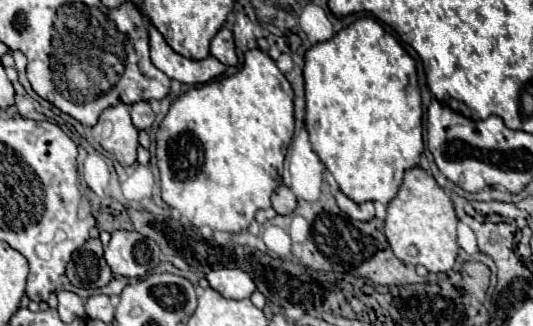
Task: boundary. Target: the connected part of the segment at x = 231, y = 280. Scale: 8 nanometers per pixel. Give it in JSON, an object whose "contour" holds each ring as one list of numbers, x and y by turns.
{"contour":[[229,268,213,270,207,274,207,280,211,288,225,298,241,300,241,298,249,298,255,292,253,280,243,270,229,270]]}

